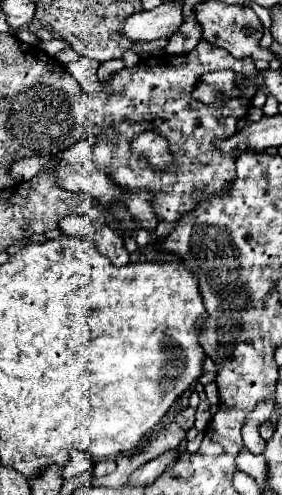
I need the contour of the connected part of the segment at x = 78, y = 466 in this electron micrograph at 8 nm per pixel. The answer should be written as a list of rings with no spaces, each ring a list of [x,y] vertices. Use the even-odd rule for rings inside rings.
[[[73,450],[73,452],[69,454],[67,466],[63,468],[63,476],[65,476],[65,478],[73,478],[73,476],[77,476],[77,474],[83,474],[83,472],[89,470],[91,466],[93,466],[93,464],[91,464],[91,458],[89,458],[87,452],[83,452],[83,450]]]

